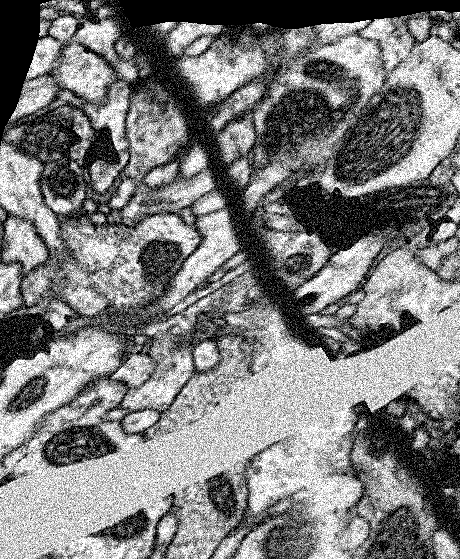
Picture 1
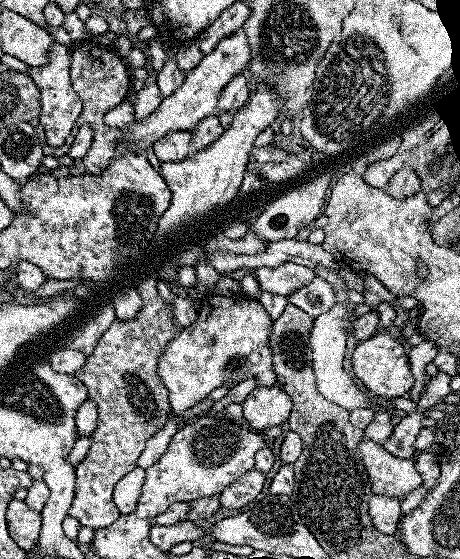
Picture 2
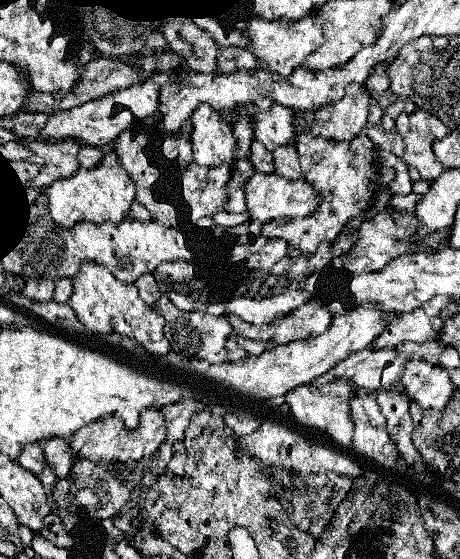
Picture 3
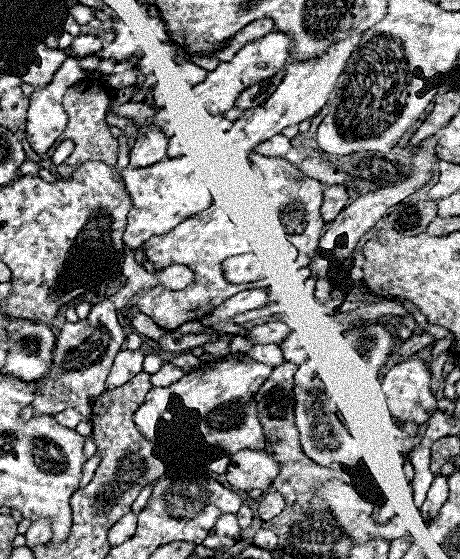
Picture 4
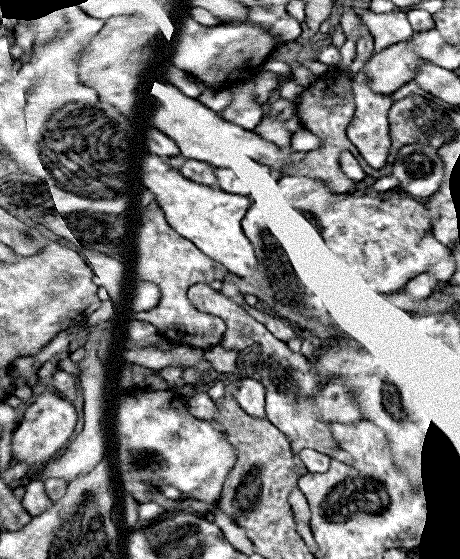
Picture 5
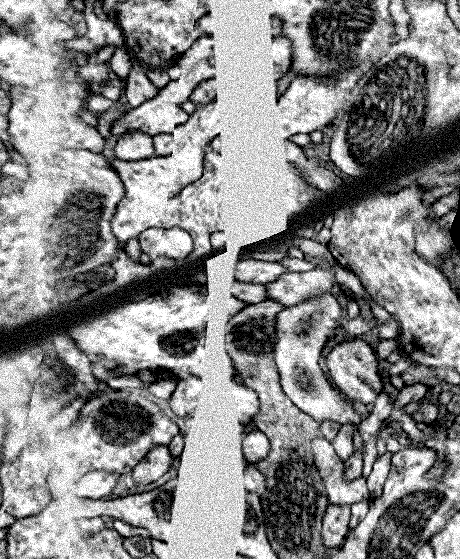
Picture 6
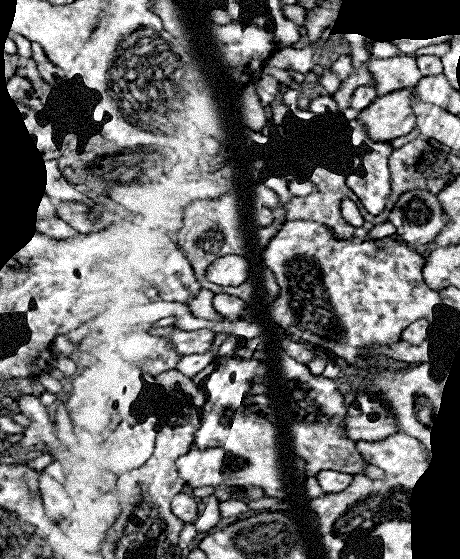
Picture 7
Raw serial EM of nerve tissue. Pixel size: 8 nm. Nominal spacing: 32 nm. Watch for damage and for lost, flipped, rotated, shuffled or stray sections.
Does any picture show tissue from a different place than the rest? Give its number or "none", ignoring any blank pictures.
3

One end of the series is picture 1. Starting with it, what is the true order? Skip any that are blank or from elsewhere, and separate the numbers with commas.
1, 2, 5, 7, 6, 4

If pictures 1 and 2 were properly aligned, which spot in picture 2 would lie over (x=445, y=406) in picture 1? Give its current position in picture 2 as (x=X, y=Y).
(x=403, y=282)

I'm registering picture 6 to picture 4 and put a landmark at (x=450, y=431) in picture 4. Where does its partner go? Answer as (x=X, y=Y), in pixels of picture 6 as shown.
(x=395, y=413)

